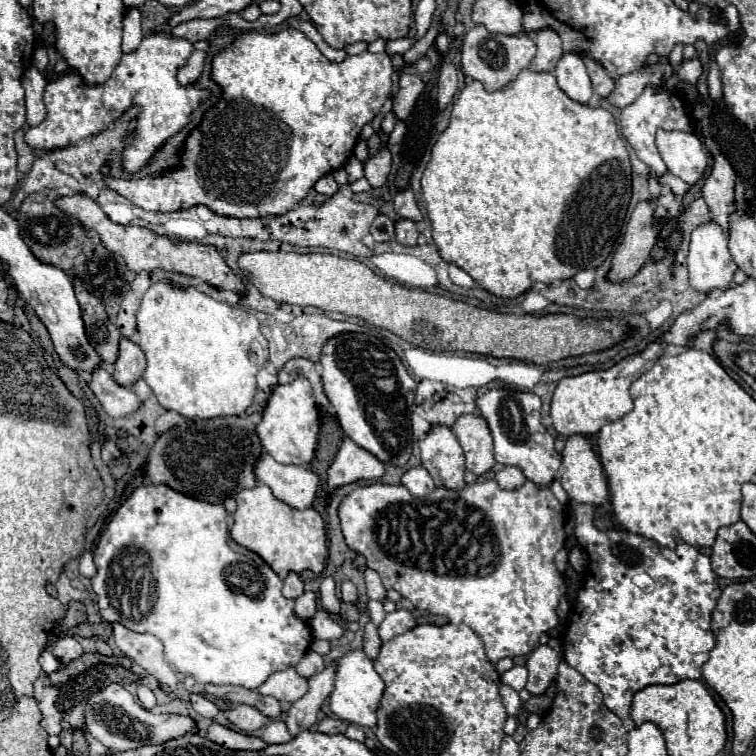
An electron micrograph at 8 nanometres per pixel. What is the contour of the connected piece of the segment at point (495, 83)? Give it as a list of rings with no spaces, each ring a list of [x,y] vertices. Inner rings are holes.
[[[474,25],[462,41],[462,71],[464,75],[480,81],[486,91],[498,91],[518,77],[526,69],[536,53],[534,41],[526,33],[518,35],[496,35],[490,33],[484,25]]]

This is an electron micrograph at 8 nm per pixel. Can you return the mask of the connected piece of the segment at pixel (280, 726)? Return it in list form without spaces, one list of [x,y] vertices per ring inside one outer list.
[[[276,719],[276,721],[270,721],[270,723],[264,727],[262,739],[264,739],[266,743],[288,743],[288,741],[292,739],[292,735],[290,735],[290,731],[286,729],[284,721]]]

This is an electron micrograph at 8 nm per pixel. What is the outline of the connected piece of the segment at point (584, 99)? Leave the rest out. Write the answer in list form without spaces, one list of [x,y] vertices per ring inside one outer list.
[[[576,53],[562,55],[562,59],[558,61],[558,65],[554,69],[554,77],[558,81],[558,87],[570,99],[574,99],[578,103],[588,103],[590,97],[594,95],[592,85],[590,85],[590,77],[588,77],[586,67],[584,67],[584,61]]]

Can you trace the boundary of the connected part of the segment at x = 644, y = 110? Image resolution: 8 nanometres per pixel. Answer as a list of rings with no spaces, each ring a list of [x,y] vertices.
[[[646,87],[646,91],[642,93],[641,98],[636,99],[632,105],[622,109],[620,131],[622,131],[622,137],[636,149],[636,155],[638,155],[640,161],[650,165],[658,175],[664,175],[666,173],[666,165],[662,163],[662,159],[658,155],[658,149],[654,145],[656,129],[662,127],[662,129],[670,129],[670,131],[692,131],[694,121],[692,124],[691,118],[688,117],[688,108],[686,105],[685,109],[682,99],[678,99],[672,93],[656,93],[652,87]]]

